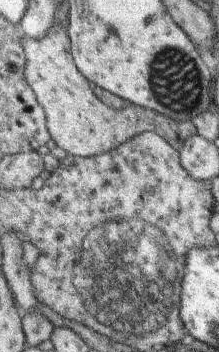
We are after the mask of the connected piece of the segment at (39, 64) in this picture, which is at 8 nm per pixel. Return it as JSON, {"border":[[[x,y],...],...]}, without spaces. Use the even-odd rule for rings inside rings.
{"border":[[[54,23],[46,37],[32,39],[24,37],[26,50],[26,81],[35,89],[40,105],[48,116],[48,129],[54,142],[74,156],[96,156],[118,149],[144,132],[155,131],[165,137],[176,149],[181,150],[191,135],[198,134],[193,121],[175,120],[153,109],[130,105],[114,109],[104,105],[92,91],[90,81],[80,73],[72,53],[69,27]]]}

